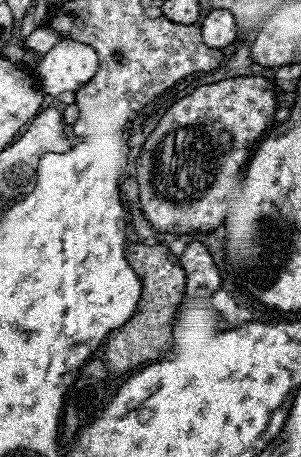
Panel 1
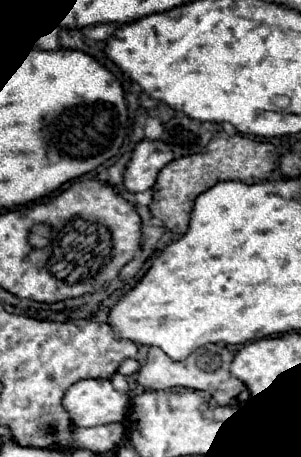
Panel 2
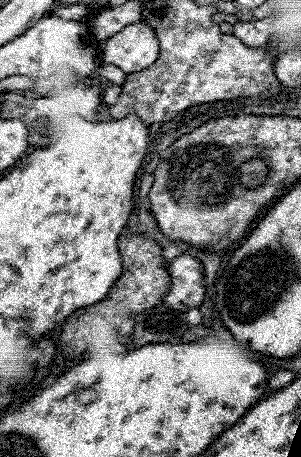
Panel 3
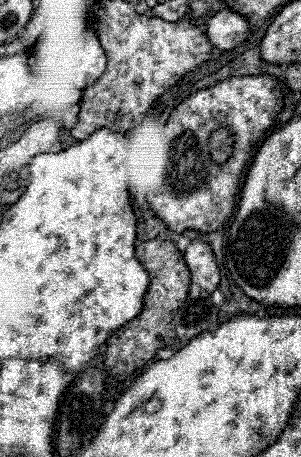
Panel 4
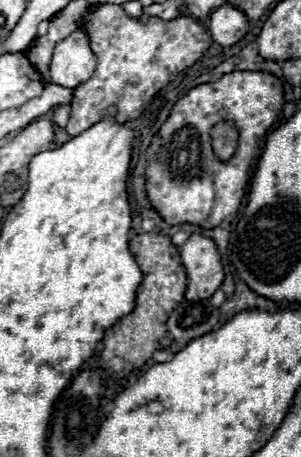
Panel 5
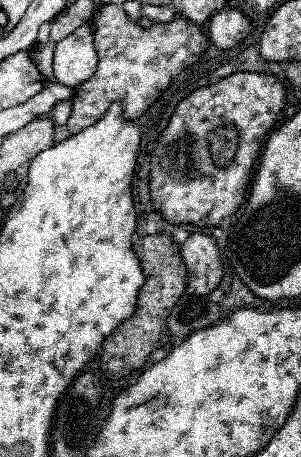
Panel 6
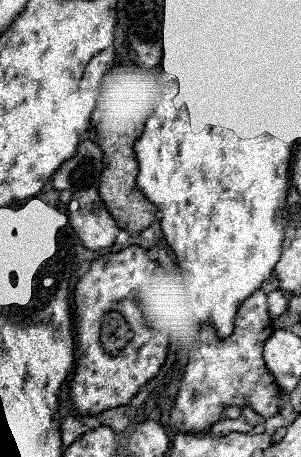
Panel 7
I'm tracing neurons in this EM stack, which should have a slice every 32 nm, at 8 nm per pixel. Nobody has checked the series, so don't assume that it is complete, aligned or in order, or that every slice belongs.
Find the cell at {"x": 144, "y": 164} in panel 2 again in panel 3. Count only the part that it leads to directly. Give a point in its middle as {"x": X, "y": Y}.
{"x": 189, "y": 291}

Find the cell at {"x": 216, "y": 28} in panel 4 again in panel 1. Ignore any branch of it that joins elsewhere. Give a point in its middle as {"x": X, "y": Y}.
{"x": 220, "y": 29}

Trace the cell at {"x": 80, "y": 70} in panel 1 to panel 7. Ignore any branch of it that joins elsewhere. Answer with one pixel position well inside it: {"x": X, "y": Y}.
{"x": 285, "y": 354}

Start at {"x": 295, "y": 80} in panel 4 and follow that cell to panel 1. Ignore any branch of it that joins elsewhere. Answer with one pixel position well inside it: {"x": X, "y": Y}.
{"x": 288, "y": 78}

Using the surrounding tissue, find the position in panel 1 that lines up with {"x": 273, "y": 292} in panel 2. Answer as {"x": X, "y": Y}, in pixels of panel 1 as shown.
{"x": 22, "y": 271}

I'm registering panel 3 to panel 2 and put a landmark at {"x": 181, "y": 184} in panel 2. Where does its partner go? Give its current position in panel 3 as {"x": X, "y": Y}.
{"x": 141, "y": 280}

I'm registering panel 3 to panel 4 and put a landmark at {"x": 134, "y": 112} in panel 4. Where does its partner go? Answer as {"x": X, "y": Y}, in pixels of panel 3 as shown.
{"x": 168, "y": 107}

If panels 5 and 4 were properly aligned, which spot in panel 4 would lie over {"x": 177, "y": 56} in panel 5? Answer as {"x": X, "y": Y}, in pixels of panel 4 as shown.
{"x": 176, "y": 60}

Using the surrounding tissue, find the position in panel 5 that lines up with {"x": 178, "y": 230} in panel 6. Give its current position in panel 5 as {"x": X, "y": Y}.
{"x": 177, "y": 228}

